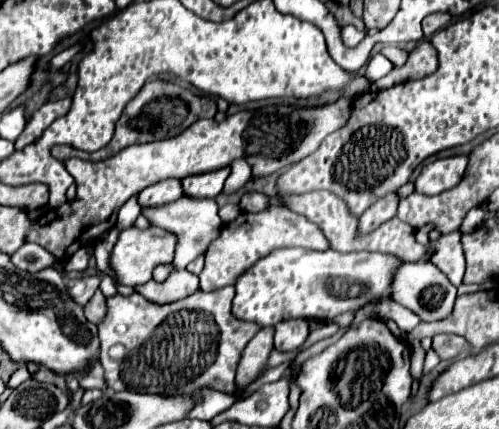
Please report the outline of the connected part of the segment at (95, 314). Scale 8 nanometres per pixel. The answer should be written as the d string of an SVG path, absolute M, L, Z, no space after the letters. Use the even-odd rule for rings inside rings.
M96 290L96 294L92 296L92 300L84 306L84 312L86 312L86 320L92 322L92 324L98 324L104 316L104 304L106 304L106 298L100 290Z

